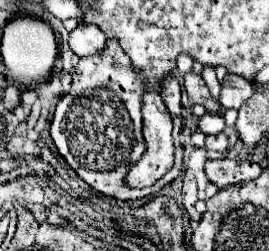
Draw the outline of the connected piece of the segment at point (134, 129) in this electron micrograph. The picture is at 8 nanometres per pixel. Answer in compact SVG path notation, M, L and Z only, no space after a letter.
M109 39L101 53L79 59L71 91L57 103L51 121L53 143L73 171L95 191L121 201L141 199L155 191L153 187L133 189L125 181L129 169L145 155L145 139L141 131L143 95L145 81L137 77L119 41Z

